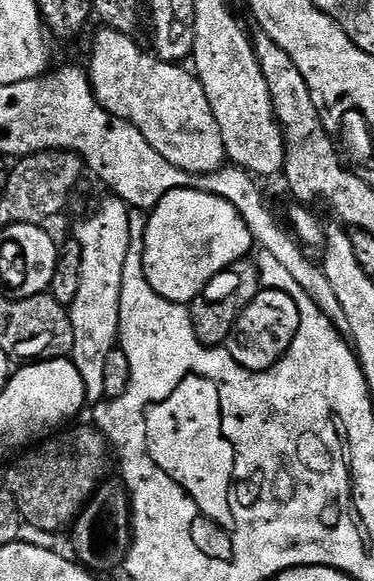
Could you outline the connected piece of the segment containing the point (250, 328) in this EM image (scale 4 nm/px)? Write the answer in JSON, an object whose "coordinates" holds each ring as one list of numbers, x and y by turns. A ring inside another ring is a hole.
{"coordinates":[[274,288,260,289,249,308,233,324,233,332,228,336,225,349,233,356,233,360,246,370,268,370,275,366,287,354,287,349,293,344,299,327,299,309,293,300,283,290]]}

